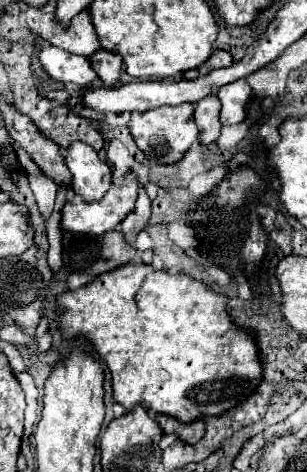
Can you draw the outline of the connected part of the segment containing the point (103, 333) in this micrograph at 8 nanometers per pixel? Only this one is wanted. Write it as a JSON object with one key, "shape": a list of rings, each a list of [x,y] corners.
{"shape":[[[128,262],[116,270],[110,270],[110,272],[104,272],[100,276],[96,276],[92,282],[88,282],[86,286],[78,288],[78,290],[72,290],[72,292],[64,292],[56,298],[56,306],[58,306],[58,330],[62,334],[62,338],[66,340],[76,340],[76,338],[86,338],[94,350],[104,358],[110,374],[112,374],[112,394],[114,394],[114,400],[118,404],[122,404],[126,410],[132,410],[134,404],[142,404],[146,410],[152,410],[152,412],[158,412],[158,414],[172,414],[172,418],[180,418],[180,422],[192,422],[196,420],[198,416],[204,416],[204,414],[222,414],[226,412],[228,408],[232,406],[238,406],[242,400],[246,400],[258,386],[260,378],[262,378],[262,368],[260,368],[260,360],[258,360],[258,350],[256,350],[256,344],[254,344],[254,338],[250,332],[246,330],[240,330],[236,328],[228,314],[226,314],[226,296],[222,294],[216,294],[212,290],[208,290],[202,282],[198,280],[192,280],[188,278],[186,274],[174,274],[170,276],[168,272],[164,270],[154,270],[152,266],[144,264],[144,262]]]}

